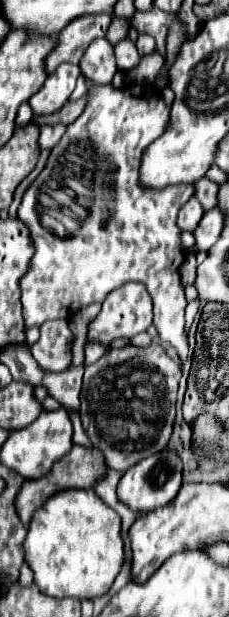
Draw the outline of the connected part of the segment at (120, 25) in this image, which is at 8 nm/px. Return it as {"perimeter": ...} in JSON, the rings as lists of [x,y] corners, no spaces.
{"perimeter":[[[115,16],[113,22],[111,22],[111,26],[109,26],[109,30],[107,30],[107,40],[109,40],[111,44],[117,44],[117,40],[123,40],[123,38],[127,36],[129,26],[131,26],[131,20]]]}

